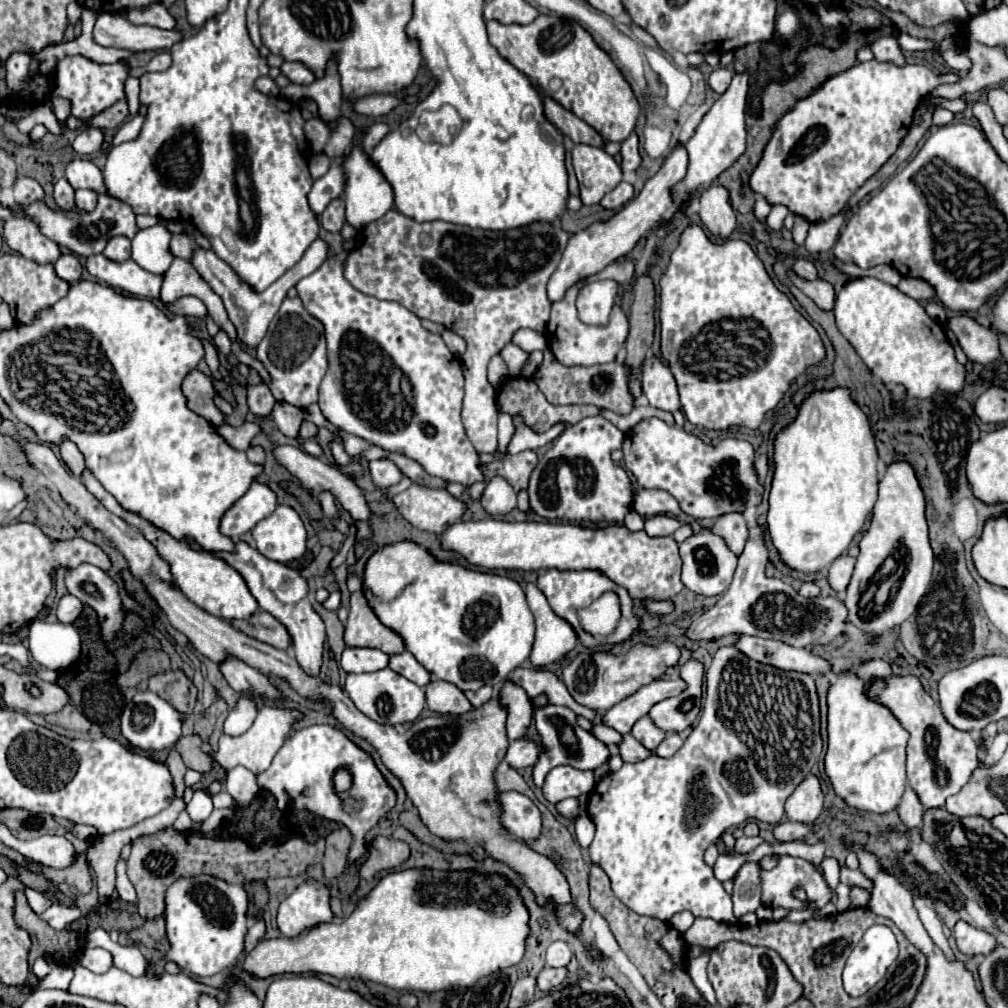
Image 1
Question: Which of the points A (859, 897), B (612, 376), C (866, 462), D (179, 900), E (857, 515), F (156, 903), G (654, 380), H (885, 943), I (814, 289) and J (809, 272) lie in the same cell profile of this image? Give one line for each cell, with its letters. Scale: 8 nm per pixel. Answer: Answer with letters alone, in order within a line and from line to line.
A
B
C E
D
F
G
H
I
J

